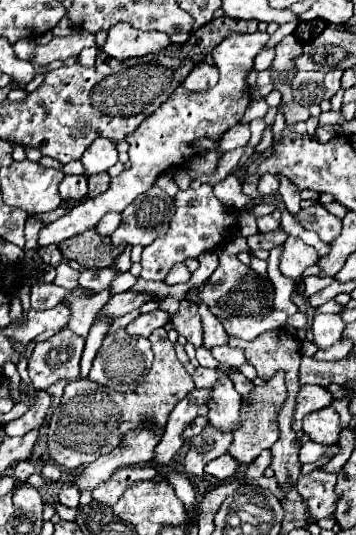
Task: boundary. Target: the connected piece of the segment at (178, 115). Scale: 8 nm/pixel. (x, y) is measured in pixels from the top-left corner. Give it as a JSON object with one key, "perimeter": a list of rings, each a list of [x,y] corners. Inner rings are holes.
{"perimeter":[[[255,32],[255,34],[233,34],[227,36],[211,52],[215,66],[219,71],[218,84],[205,90],[205,92],[189,92],[187,88],[179,86],[173,96],[165,104],[161,104],[151,116],[147,116],[135,132],[131,132],[131,146],[129,146],[129,170],[121,172],[117,178],[111,178],[111,186],[107,192],[99,194],[97,198],[89,198],[87,202],[79,204],[73,208],[69,214],[61,216],[59,220],[51,222],[39,232],[39,246],[49,246],[49,244],[61,244],[63,240],[81,234],[101,220],[101,216],[109,210],[123,212],[127,204],[131,204],[139,194],[145,194],[149,186],[153,186],[155,178],[169,170],[169,168],[179,168],[187,164],[197,152],[193,150],[195,142],[201,138],[209,138],[213,142],[219,142],[223,134],[233,128],[237,122],[241,122],[247,106],[249,106],[249,88],[247,88],[247,74],[253,66],[253,58],[259,54],[259,50],[265,46],[269,40],[267,32]],[[229,38],[237,38],[235,46],[229,46]]]}

